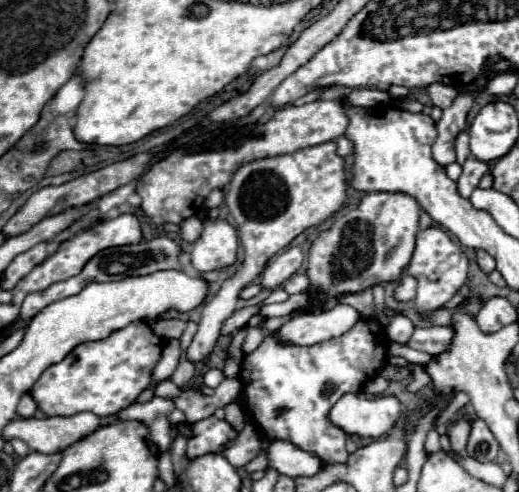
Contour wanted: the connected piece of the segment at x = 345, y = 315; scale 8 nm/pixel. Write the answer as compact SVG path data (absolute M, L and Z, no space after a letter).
M337 304L321 314L301 314L283 324L275 334L285 344L311 346L348 332L360 320L360 314L349 304Z

